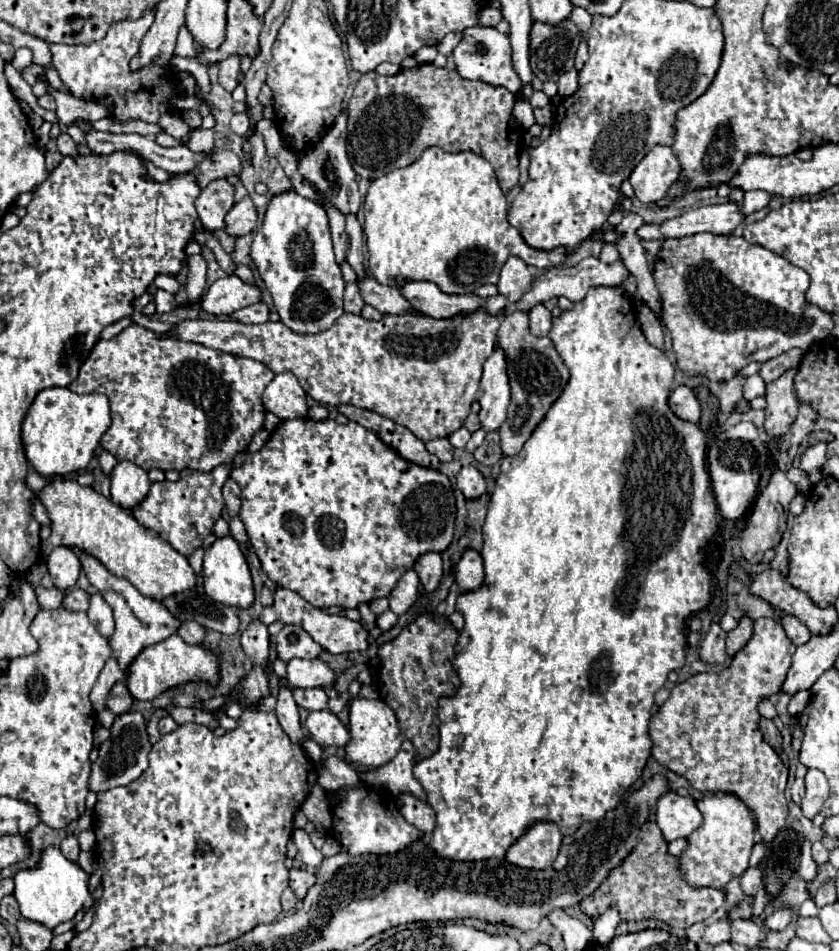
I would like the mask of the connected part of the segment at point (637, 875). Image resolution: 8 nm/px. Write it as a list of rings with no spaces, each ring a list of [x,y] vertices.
[[[646,822],[640,830],[636,850],[622,862],[620,868],[614,868],[610,876],[600,884],[600,888],[580,902],[584,914],[598,918],[608,906],[616,906],[622,920],[642,920],[654,918],[664,920],[674,928],[686,928],[696,922],[706,920],[716,912],[726,898],[724,890],[718,888],[694,888],[684,880],[680,870],[680,858],[668,854],[668,842],[664,840],[656,822]]]

